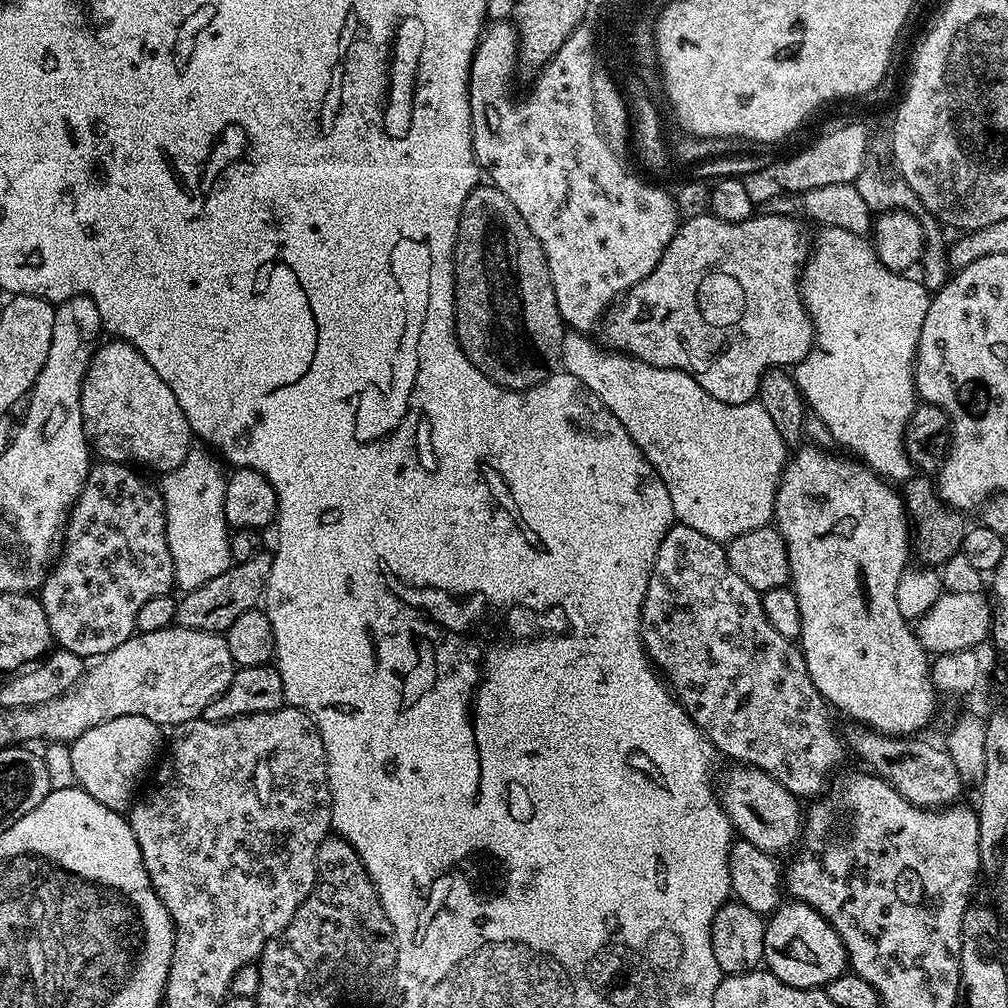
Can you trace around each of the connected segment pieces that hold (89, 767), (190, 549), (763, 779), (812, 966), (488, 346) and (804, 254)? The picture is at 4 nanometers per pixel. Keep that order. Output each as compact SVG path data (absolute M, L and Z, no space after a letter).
M141 716L114 718L110 722L102 722L102 726L86 730L86 734L82 734L70 744L75 783L83 788L86 794L90 794L90 798L102 802L102 806L117 810L127 809L141 791L146 777L153 771L161 755L160 732L161 725Z
M199 447L189 448L182 463L173 472L163 473L161 480L164 481L158 484L166 510L166 542L174 562L175 587L181 593L210 582L210 578L218 578L218 574L234 563L230 529L224 517L226 472L220 469L221 461L211 451Z
M728 767L732 768L726 769L724 777L718 780L718 799L739 839L769 854L784 852L795 840L797 843L802 836L802 804L797 796L762 770Z
M789 899L767 917L764 926L764 963L783 984L795 988L823 989L834 978L843 976L848 968L848 955L842 938L810 905Z
M481 183L468 195L462 206L458 230L456 231L456 250L452 262L452 277L456 283L456 298L454 301L456 341L462 346L466 358L470 358L470 362L474 366L478 366L478 370L482 370L482 374L486 374L486 378L490 378L499 388L523 390L532 388L535 384L541 384L547 376L552 375L561 367L560 355L562 354L562 342L564 341L566 325L562 314L558 310L558 298L554 298L554 282L550 274L550 266L546 262L546 254L542 250L538 238L534 238L534 230L530 230L530 226L526 226L526 218L522 218L522 214L518 214L514 202L510 202L510 198L506 198L506 194L502 194L502 190L498 190L491 183Z
M705 214L684 220L679 225L678 231L666 246L658 266L642 282L638 282L628 292L624 293L607 312L604 313L602 323L599 325L600 340L605 349L615 350L638 358L650 366L659 368L673 368L679 372L690 374L718 402L723 404L751 404L757 399L760 391L760 380L770 368L781 366L795 366L806 358L806 354L812 349L812 320L808 311L804 309L804 303L800 297L800 271L804 269L804 263L808 261L810 251L810 236L804 233L804 228L796 220L791 220L788 214L771 214L772 216L760 216L753 214L746 222L726 222L719 220L717 216Z

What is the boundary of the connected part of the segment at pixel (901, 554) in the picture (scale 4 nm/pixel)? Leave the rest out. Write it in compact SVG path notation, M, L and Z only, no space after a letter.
M804 447L799 449L801 452L797 456L795 453L785 463L784 473L780 476L780 485L776 491L774 527L779 530L786 544L786 554L790 562L790 587L792 593L798 598L798 614L802 614L798 647L806 658L810 678L825 701L835 711L837 708L842 715L849 716L857 725L871 728L874 732L883 732L886 736L912 736L923 733L920 731L932 720L932 711L936 708L938 693L932 686L929 653L921 647L913 629L902 618L902 614L898 614L898 578L910 564L910 525L908 515L904 511L904 501L897 491L895 493L890 488L892 486L885 477L877 476L872 469L861 464L859 460L849 458L847 455L835 456L824 448Z

